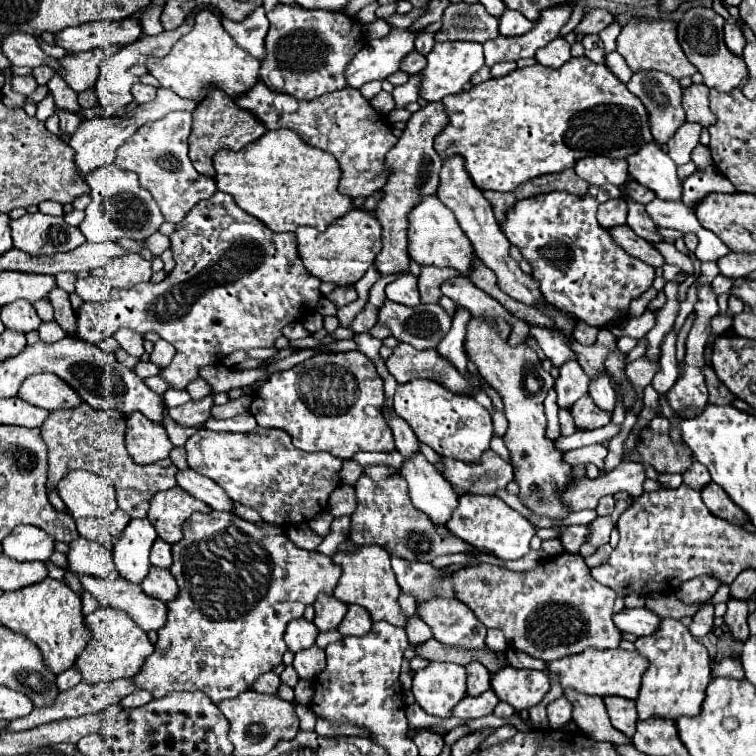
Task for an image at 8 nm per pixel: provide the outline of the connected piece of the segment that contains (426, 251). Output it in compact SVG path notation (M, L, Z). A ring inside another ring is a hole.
M437 195L433 197L423 197L419 205L411 209L407 215L409 227L407 227L407 237L409 237L409 255L413 261L419 265L437 265L437 267L455 267L463 275L471 271L473 265L473 247L471 241L461 233L459 223L455 221L455 215L451 209L447 209Z

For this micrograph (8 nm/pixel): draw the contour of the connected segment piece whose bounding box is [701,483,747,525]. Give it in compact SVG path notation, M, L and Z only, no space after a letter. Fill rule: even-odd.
M709 483L707 487L701 489L701 497L703 497L703 503L707 505L707 509L719 517L719 519L725 519L729 523L735 523L735 525L745 525L747 523L747 513L743 513L743 509L739 509L729 497L727 493L715 485L715 483Z

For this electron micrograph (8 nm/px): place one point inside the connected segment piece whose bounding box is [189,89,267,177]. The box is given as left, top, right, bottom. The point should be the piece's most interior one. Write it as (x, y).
(218, 123)

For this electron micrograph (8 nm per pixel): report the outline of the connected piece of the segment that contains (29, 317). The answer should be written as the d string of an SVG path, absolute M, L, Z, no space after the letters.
M13 301L1 309L1 321L7 329L29 333L41 325L41 319L31 301Z

